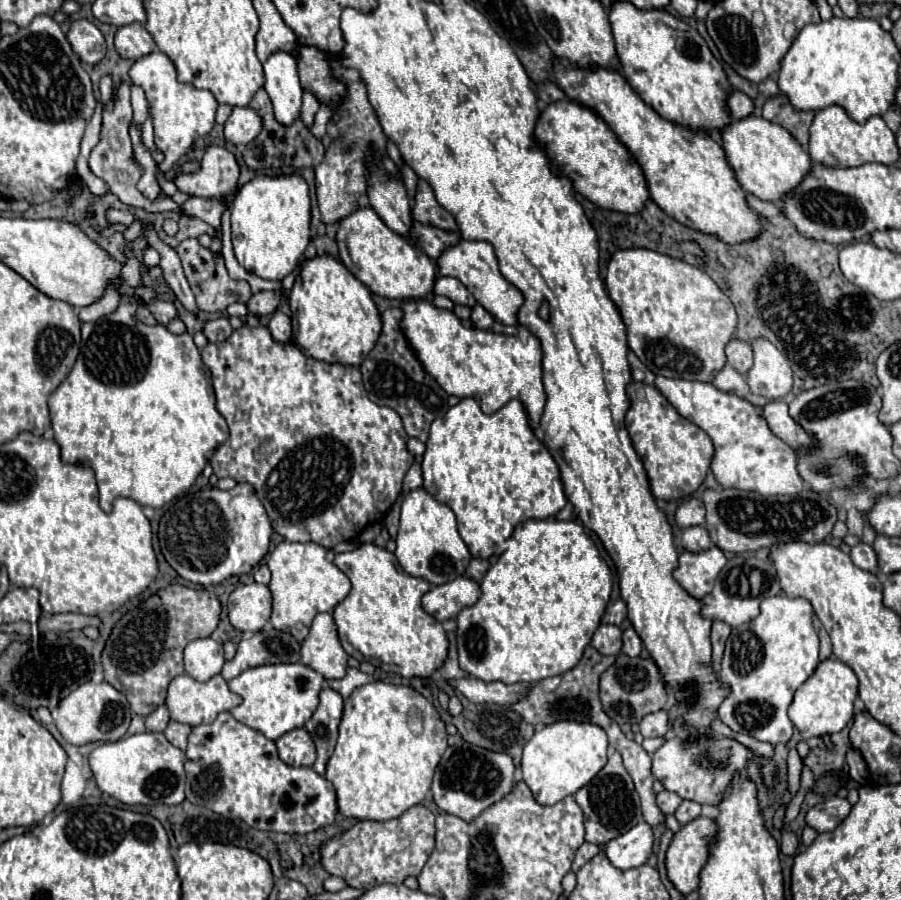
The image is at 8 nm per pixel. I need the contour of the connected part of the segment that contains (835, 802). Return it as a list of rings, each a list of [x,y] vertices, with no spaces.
[[[832,795],[806,813],[806,823],[808,823],[808,827],[816,829],[818,833],[824,833],[824,831],[836,829],[848,817],[850,809],[852,809],[852,805],[846,799]]]

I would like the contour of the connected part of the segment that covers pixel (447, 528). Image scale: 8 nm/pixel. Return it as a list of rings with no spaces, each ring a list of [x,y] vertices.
[[[424,487],[412,489],[404,495],[400,527],[396,537],[396,557],[402,569],[414,577],[422,577],[432,585],[442,585],[466,573],[470,563],[470,551],[456,529],[454,511],[430,495]]]

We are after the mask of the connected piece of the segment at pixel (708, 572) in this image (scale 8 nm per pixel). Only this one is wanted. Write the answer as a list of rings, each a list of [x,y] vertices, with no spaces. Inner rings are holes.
[[[718,547],[700,553],[684,551],[678,559],[678,569],[674,571],[674,579],[692,597],[702,599],[714,587],[714,581],[724,565],[726,565],[726,555]]]

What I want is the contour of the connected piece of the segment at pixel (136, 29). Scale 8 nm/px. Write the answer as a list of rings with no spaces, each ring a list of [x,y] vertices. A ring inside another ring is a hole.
[[[130,23],[130,25],[120,27],[116,31],[114,43],[116,43],[116,51],[120,53],[120,57],[134,59],[134,61],[144,55],[150,55],[156,49],[152,35],[146,31],[142,23]]]

